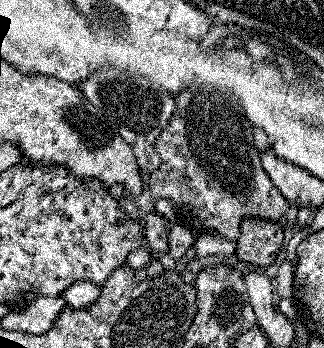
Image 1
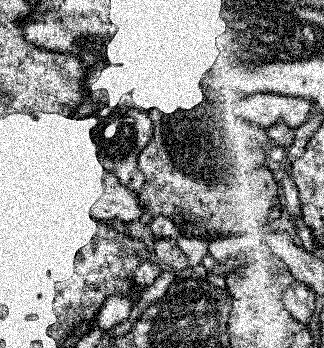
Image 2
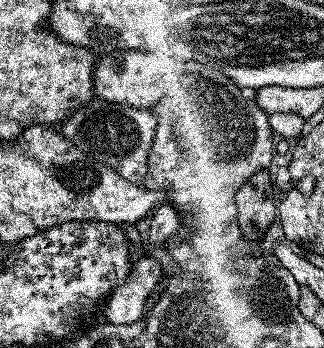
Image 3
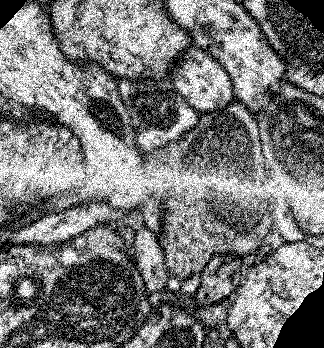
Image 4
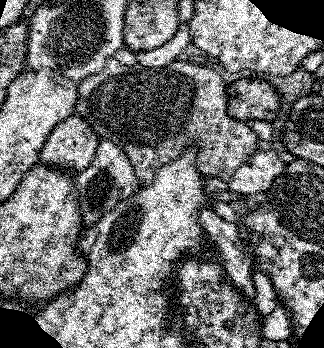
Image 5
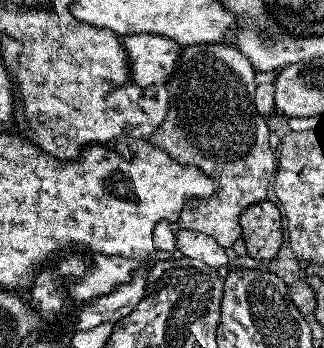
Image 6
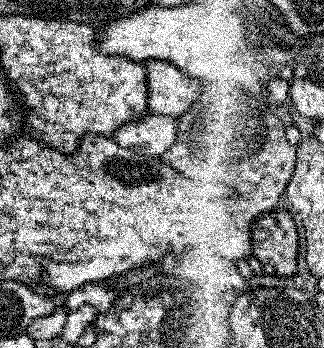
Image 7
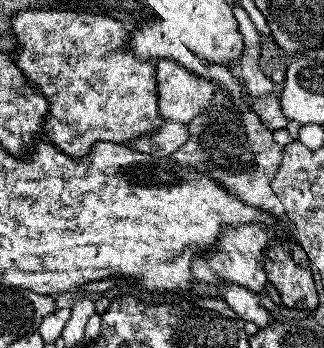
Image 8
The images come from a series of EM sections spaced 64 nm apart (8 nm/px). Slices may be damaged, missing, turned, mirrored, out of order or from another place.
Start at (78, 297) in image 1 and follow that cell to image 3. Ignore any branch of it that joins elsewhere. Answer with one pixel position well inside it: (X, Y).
(129, 306)

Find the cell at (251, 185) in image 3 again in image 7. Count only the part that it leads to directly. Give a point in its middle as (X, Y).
(276, 240)

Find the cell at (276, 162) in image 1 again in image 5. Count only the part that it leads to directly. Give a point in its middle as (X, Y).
(152, 22)

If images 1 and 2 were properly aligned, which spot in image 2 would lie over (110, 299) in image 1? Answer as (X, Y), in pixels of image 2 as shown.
(138, 317)

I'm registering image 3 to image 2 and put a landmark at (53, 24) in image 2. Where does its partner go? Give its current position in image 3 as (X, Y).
(58, 17)

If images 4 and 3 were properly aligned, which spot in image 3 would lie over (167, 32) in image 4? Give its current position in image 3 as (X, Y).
(84, 56)

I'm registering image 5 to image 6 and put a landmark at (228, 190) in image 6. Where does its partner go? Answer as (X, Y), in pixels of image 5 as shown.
(211, 122)

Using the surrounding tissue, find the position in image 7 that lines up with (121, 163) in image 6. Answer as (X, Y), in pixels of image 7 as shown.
(109, 149)

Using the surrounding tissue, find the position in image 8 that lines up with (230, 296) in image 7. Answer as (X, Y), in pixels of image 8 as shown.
(250, 324)

